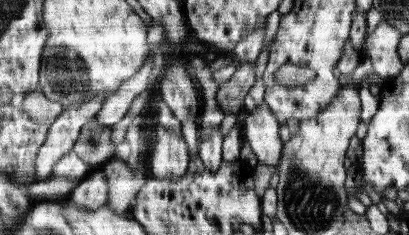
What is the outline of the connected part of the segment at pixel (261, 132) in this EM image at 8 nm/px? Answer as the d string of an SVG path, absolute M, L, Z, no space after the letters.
M264 102L245 118L242 125L243 139L249 142L259 163L279 166L283 154L283 140L279 135L279 127L274 113Z

